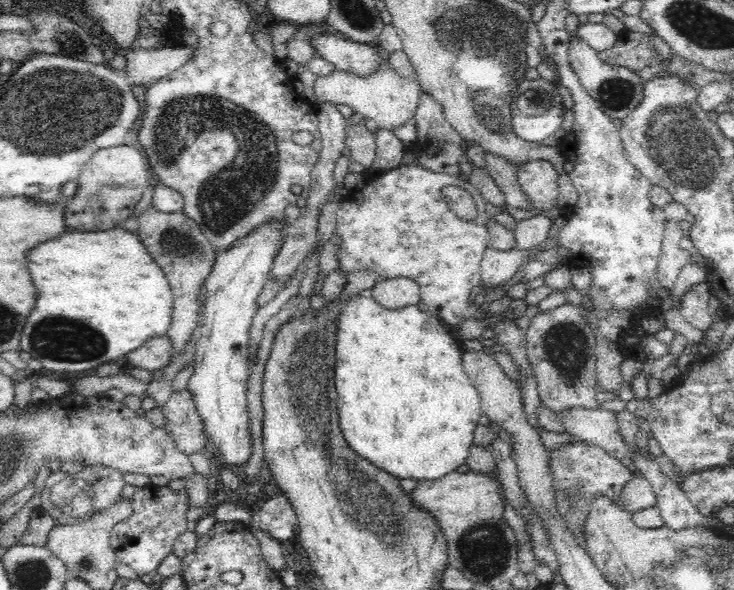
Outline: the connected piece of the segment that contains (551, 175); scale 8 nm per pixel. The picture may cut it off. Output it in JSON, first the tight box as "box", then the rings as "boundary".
{"box":[516,160,559,210],"boundary":[[[530,160],[516,172],[522,192],[533,208],[550,210],[559,197],[558,171],[548,160]]]}

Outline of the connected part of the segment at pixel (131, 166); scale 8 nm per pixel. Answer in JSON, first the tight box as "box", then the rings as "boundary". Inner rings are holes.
{"box":[61,144,151,232],"boundary":[[[124,144],[97,150],[81,170],[77,179],[75,195],[68,200],[61,201],[66,218],[66,226],[70,228],[70,231],[84,230],[88,232],[110,230],[116,227],[118,222],[125,221],[133,216],[134,206],[140,202],[144,190],[151,182],[150,172],[148,172],[148,166],[146,166],[146,157],[136,147]]]}

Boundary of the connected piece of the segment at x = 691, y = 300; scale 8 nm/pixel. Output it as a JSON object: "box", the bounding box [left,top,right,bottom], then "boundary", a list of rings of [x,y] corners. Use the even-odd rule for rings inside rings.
{"box":[680,281,713,332],"boundary":[[[706,281],[690,286],[690,290],[682,296],[682,301],[680,301],[680,313],[686,323],[703,332],[713,324],[710,306],[708,306],[712,295]]]}

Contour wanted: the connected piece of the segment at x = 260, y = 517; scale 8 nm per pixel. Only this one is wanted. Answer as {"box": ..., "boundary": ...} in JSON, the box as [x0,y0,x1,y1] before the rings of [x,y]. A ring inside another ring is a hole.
{"box":[249,492,298,541],"boundary":[[[281,492],[265,501],[252,516],[249,526],[283,541],[297,534],[298,519],[288,497]]]}

